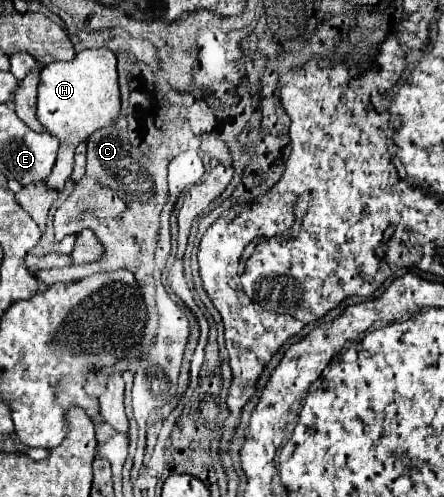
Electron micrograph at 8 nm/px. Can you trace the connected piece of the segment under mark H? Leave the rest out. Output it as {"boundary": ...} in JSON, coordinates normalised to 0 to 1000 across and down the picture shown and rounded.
{"boundary":[[[218,97],[218,101],[187,101],[178,105],[160,125],[115,125],[97,133],[92,161],[88,161],[88,189],[83,189],[83,241],[97,249],[97,258],[110,270],[124,270],[137,286],[128,326],[115,342],[115,350],[101,362],[106,382],[142,382],[146,366],[160,354],[164,342],[164,310],[178,286],[191,286],[214,262],[245,254],[268,229],[268,169],[264,169],[264,121],[259,109],[245,97]]]}

